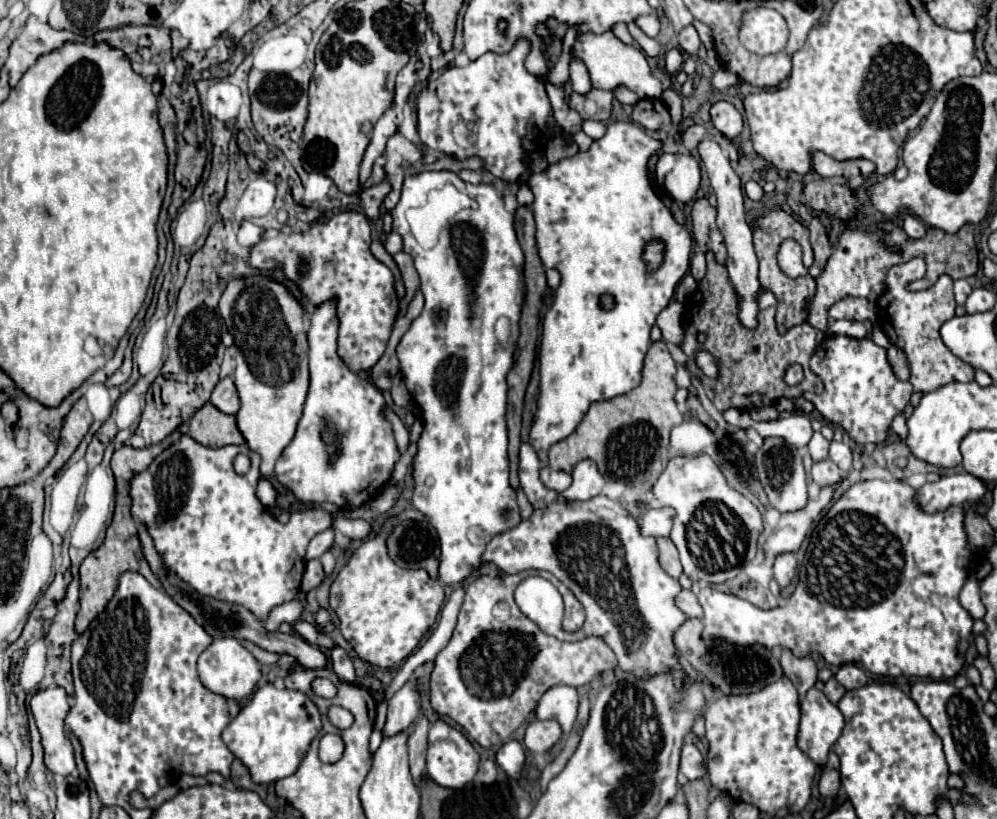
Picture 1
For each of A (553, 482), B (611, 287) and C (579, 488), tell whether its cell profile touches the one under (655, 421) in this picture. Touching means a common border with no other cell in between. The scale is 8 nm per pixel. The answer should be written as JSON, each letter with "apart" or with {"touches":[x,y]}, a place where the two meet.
{"A":{"touches":[558,469]},"B":{"touches":[600,400]},"C":{"touches":[596,465]}}

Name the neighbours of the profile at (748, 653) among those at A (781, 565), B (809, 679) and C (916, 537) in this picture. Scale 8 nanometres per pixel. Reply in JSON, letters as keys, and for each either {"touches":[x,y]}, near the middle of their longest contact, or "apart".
{"A":"apart","B":{"touches":[780,666]},"C":{"touches":[731,641]}}

